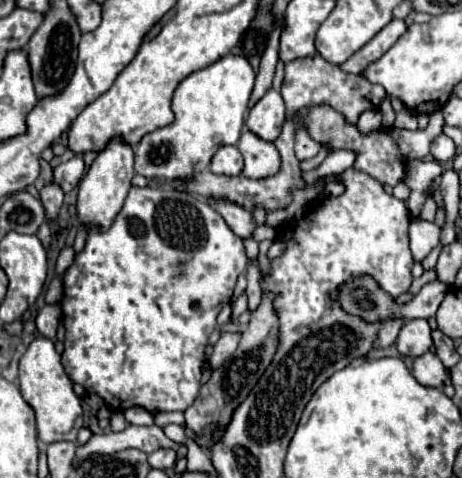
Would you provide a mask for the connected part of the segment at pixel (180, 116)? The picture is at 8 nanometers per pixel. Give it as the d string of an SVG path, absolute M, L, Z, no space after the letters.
M227 55L187 75L173 93L175 121L165 131L151 131L135 145L135 173L147 179L175 179L201 173L219 147L235 145L241 135L255 71L241 55Z

